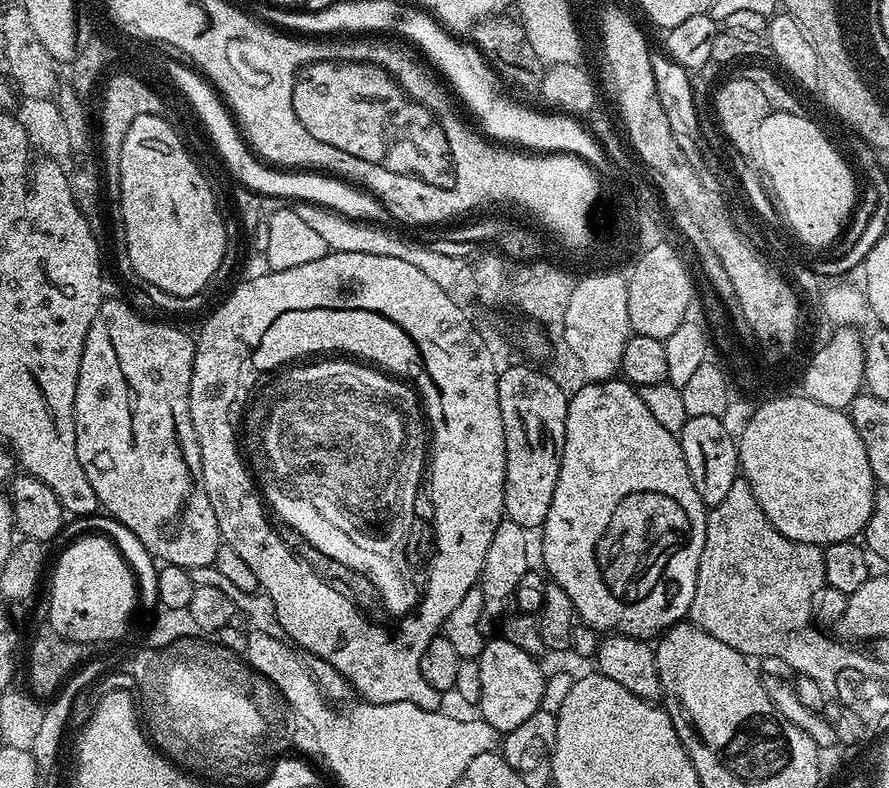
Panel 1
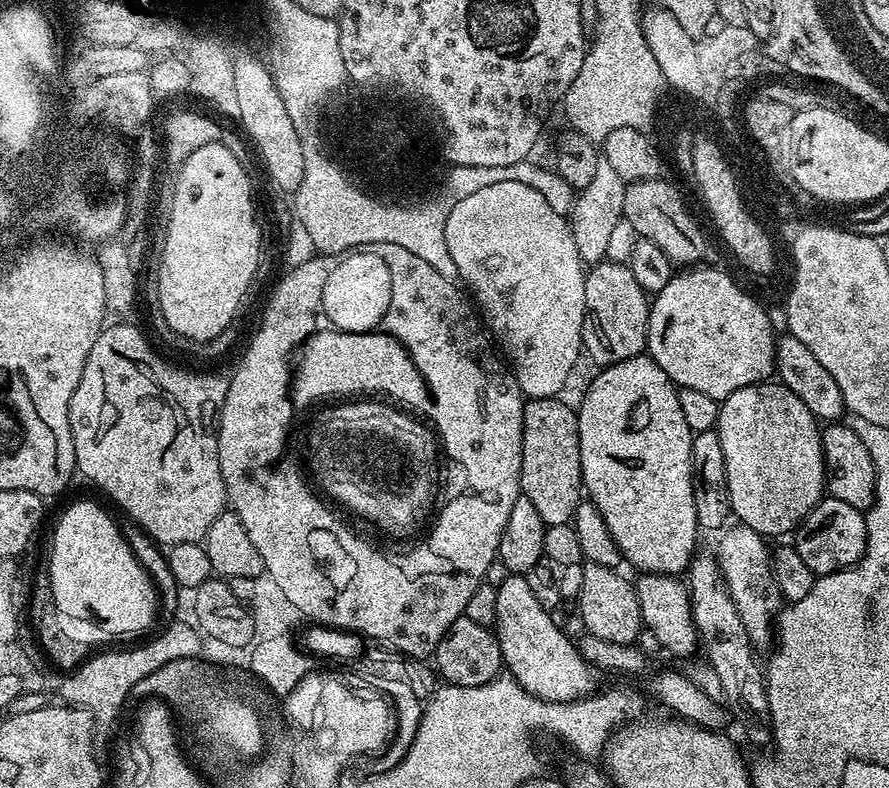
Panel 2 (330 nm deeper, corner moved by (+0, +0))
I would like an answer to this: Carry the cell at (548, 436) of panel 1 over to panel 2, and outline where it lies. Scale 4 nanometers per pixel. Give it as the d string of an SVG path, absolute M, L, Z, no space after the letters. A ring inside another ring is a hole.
M547 396L528 400L524 405L522 430L522 470L520 491L530 498L544 525L566 524L573 519L582 501L582 470L577 409L566 406L559 398Z

